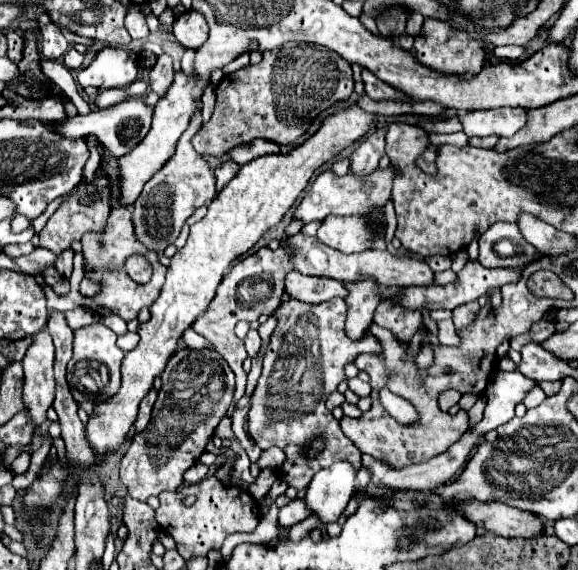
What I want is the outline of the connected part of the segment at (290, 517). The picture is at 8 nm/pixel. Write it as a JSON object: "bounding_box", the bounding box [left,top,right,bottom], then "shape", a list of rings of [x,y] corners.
{"bounding_box":[279,499,309,529],"shape":[[[295,499],[279,511],[279,523],[285,529],[289,529],[291,525],[295,525],[307,517],[309,517],[309,509],[305,507],[305,499]]]}

